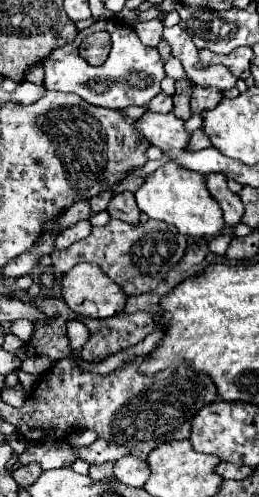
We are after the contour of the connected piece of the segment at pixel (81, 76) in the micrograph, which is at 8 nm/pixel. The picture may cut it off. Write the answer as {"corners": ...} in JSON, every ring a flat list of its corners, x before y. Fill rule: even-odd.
{"corners":[[97,21,91,29,97,27,99,31,109,31,113,39,113,49,109,53,107,63,101,67,91,67,81,55,79,45,83,41,83,31,75,37,75,41,67,43,65,47,55,49,45,61,45,87,63,93,75,93,91,105,107,107,107,109,125,109,129,105,147,105,157,93,161,93,159,83,165,77,163,61,159,51,153,47,145,47,133,29,129,29,121,21]]}

